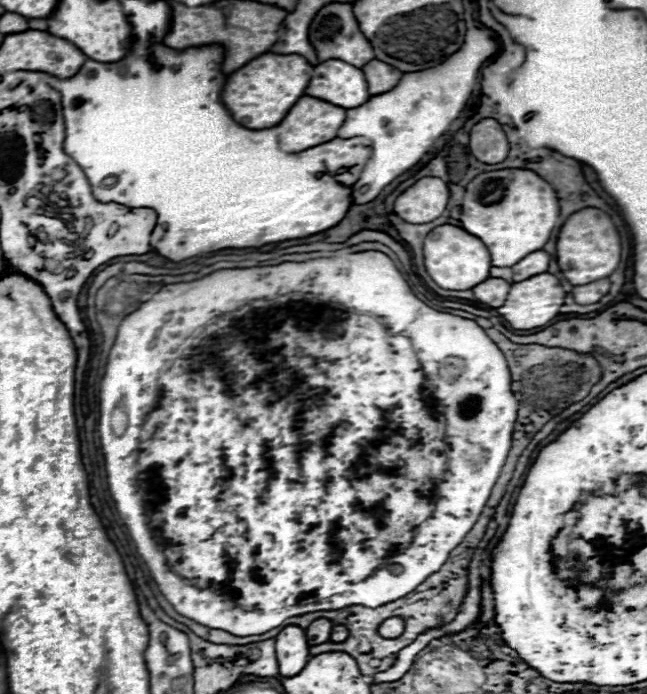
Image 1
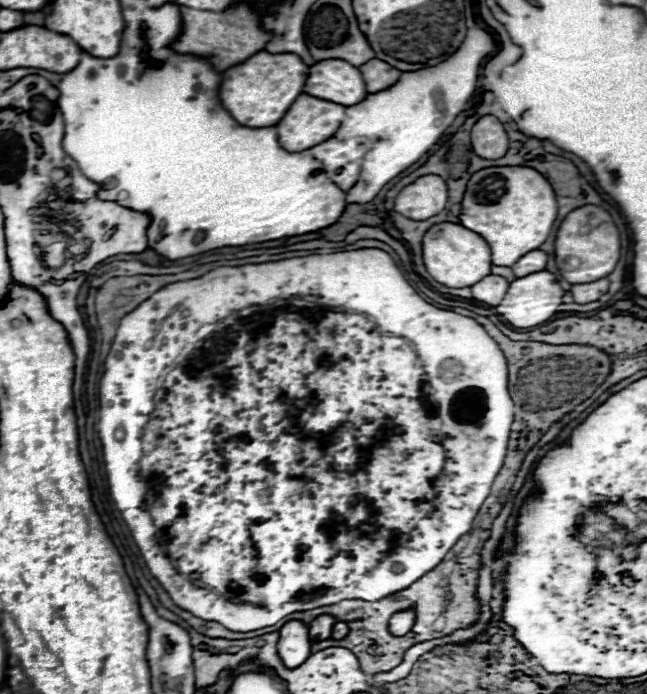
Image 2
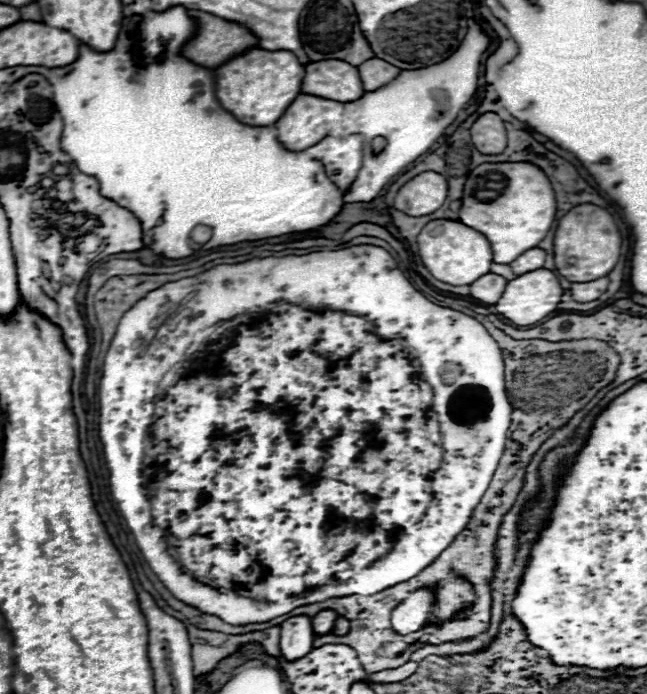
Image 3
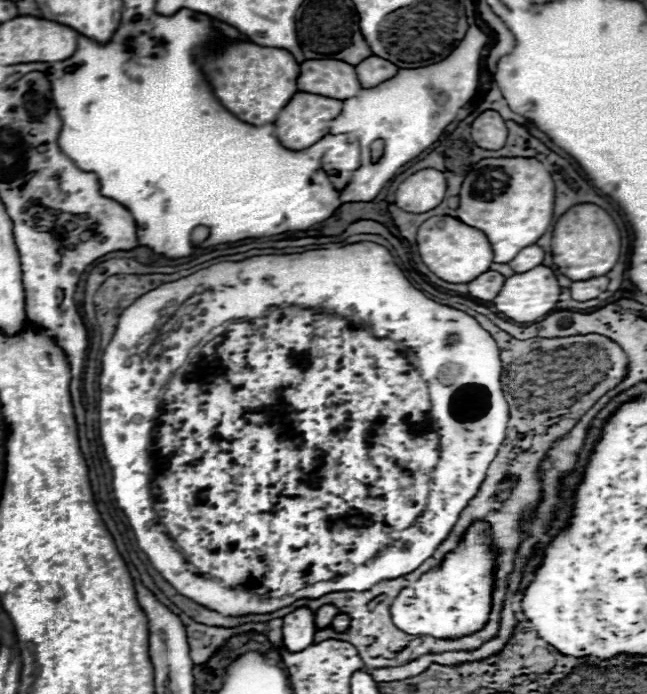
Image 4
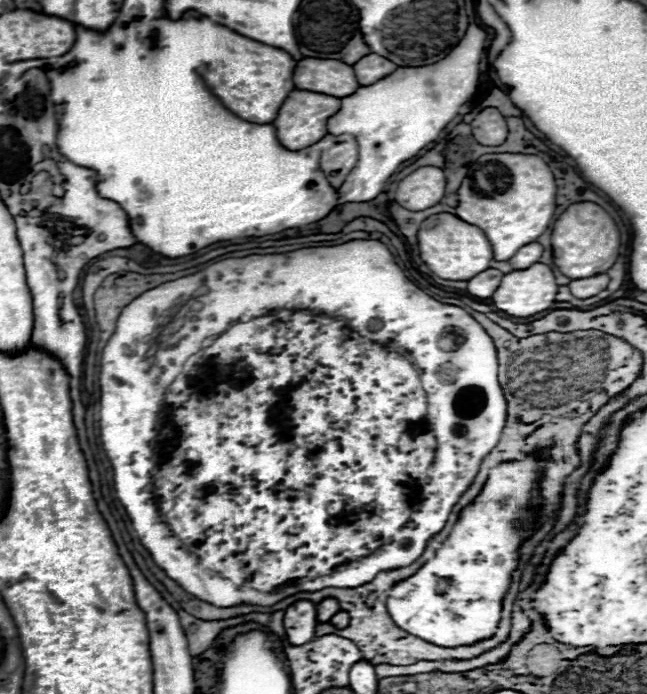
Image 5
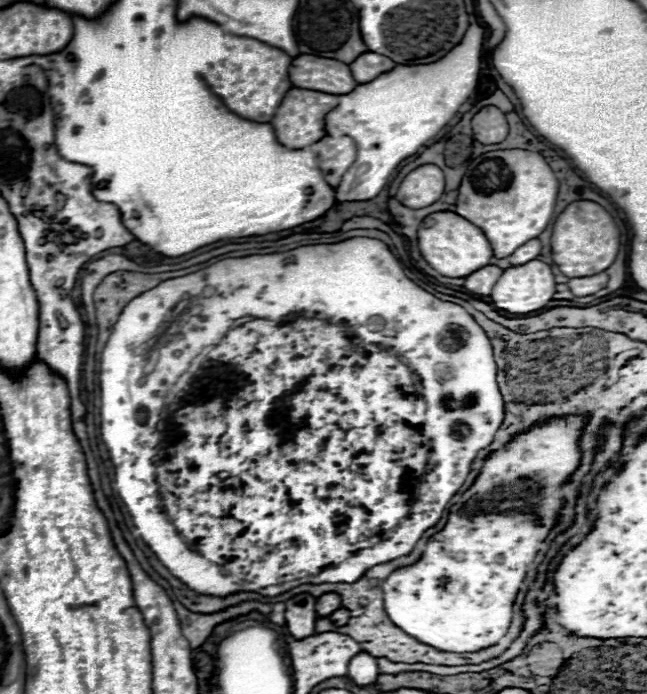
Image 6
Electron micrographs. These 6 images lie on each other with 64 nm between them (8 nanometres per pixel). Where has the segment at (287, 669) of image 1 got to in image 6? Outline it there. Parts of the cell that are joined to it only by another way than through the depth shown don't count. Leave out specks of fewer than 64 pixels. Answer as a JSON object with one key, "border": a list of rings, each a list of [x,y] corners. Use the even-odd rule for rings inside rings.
{"border":[[[298,594],[286,602],[286,628],[294,638],[306,638],[314,634],[316,598],[312,594]]]}

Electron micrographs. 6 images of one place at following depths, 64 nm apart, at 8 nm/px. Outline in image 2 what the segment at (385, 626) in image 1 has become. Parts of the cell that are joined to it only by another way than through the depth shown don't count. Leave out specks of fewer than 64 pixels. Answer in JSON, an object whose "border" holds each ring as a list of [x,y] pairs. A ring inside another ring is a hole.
{"border":[[[402,610],[402,612],[396,612],[388,624],[390,624],[390,632],[394,636],[404,636],[412,630],[414,622],[416,622],[416,612],[414,610]]]}

